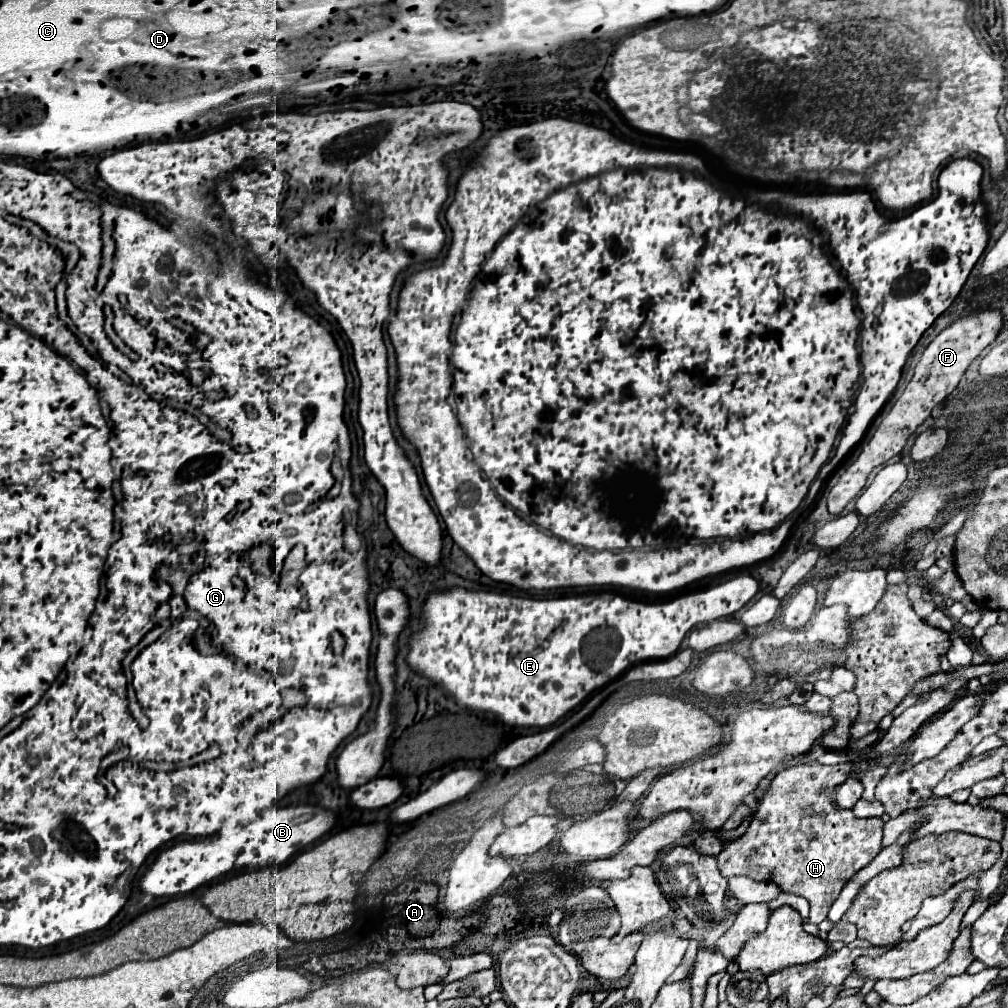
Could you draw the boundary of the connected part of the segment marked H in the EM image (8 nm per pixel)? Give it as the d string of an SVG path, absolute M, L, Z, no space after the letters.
M802 763L780 771L772 779L744 837L726 845L716 857L722 877L746 875L754 881L776 883L782 893L808 899L808 921L820 925L844 883L866 867L882 849L884 821L880 817L858 819L850 809L840 809L836 805L834 789L842 785L846 777L850 777L850 763L832 767Z

